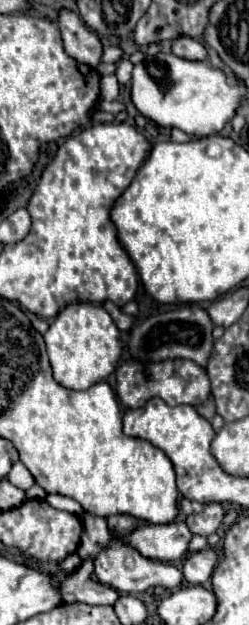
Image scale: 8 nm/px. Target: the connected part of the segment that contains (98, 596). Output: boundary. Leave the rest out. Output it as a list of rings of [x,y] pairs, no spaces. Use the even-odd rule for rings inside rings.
[[[88,559],[68,579],[60,581],[64,603],[82,601],[88,605],[114,605],[114,601],[118,601],[120,593],[108,585],[92,581],[90,579],[92,571],[94,571],[94,563]]]

